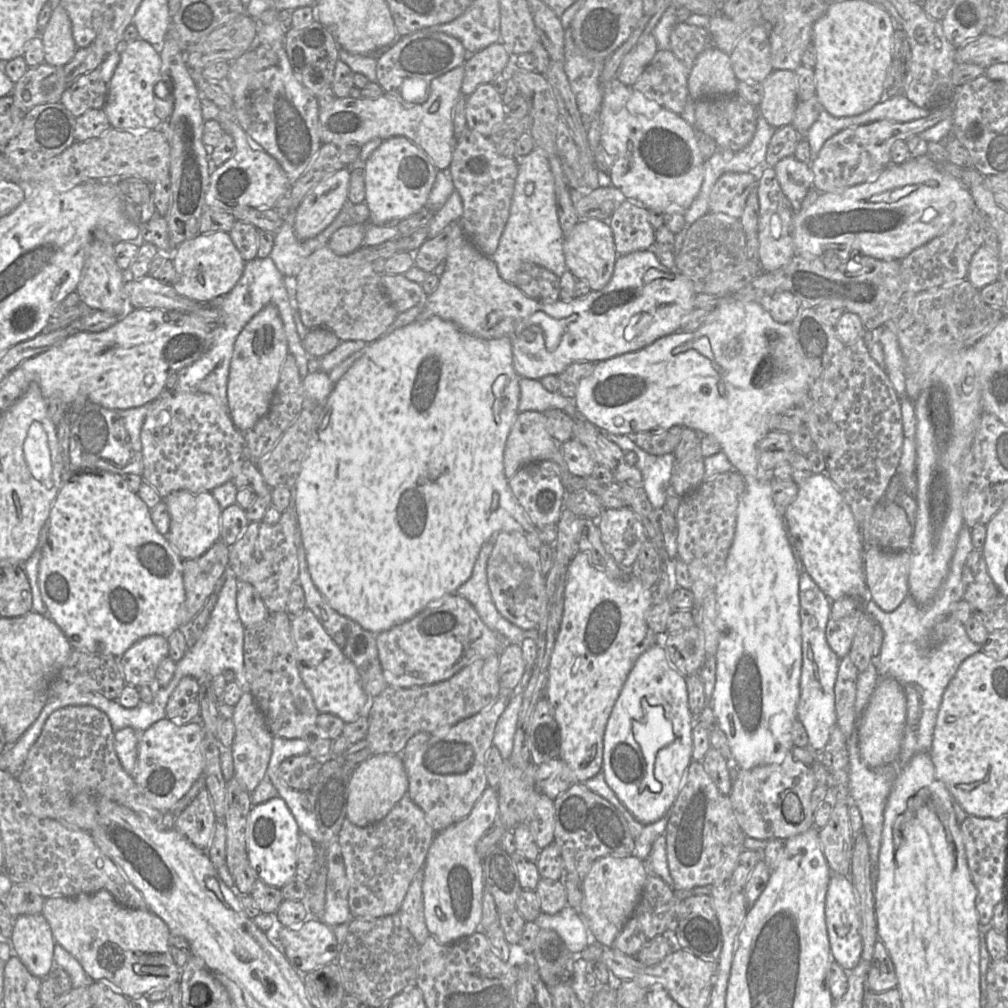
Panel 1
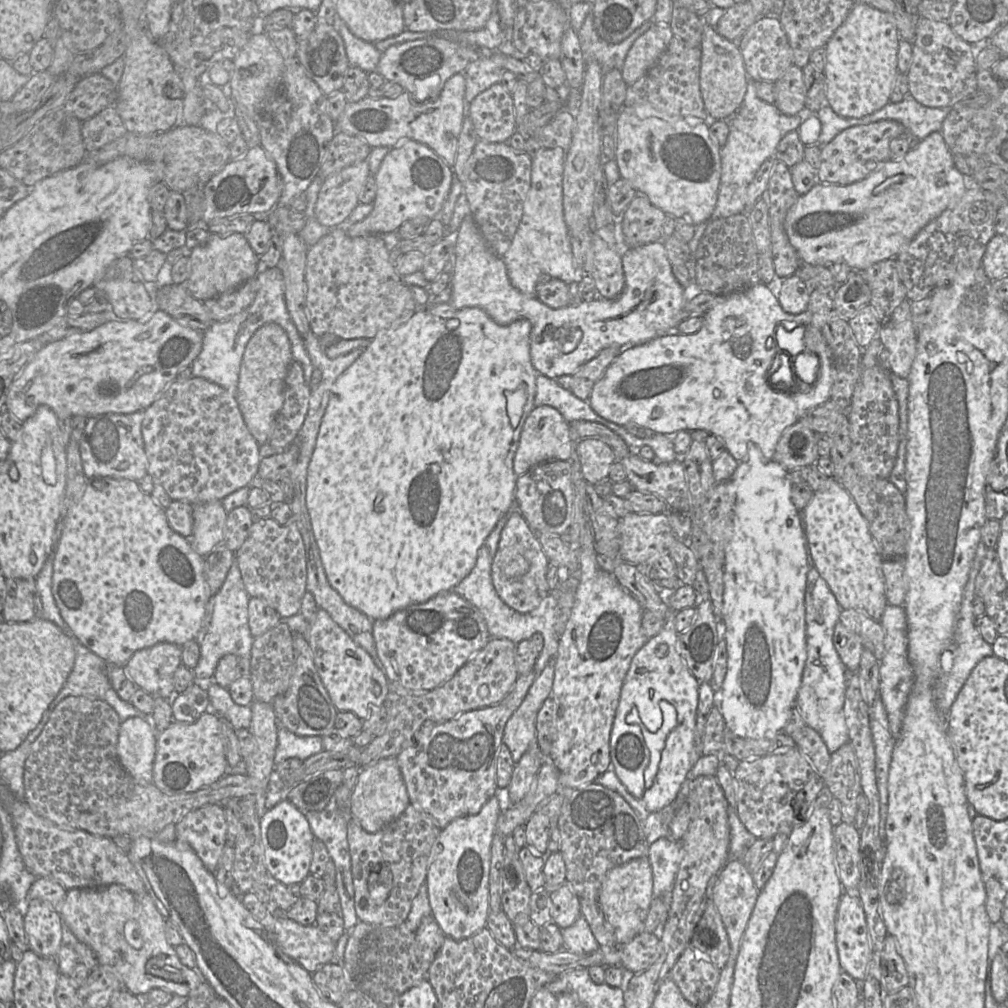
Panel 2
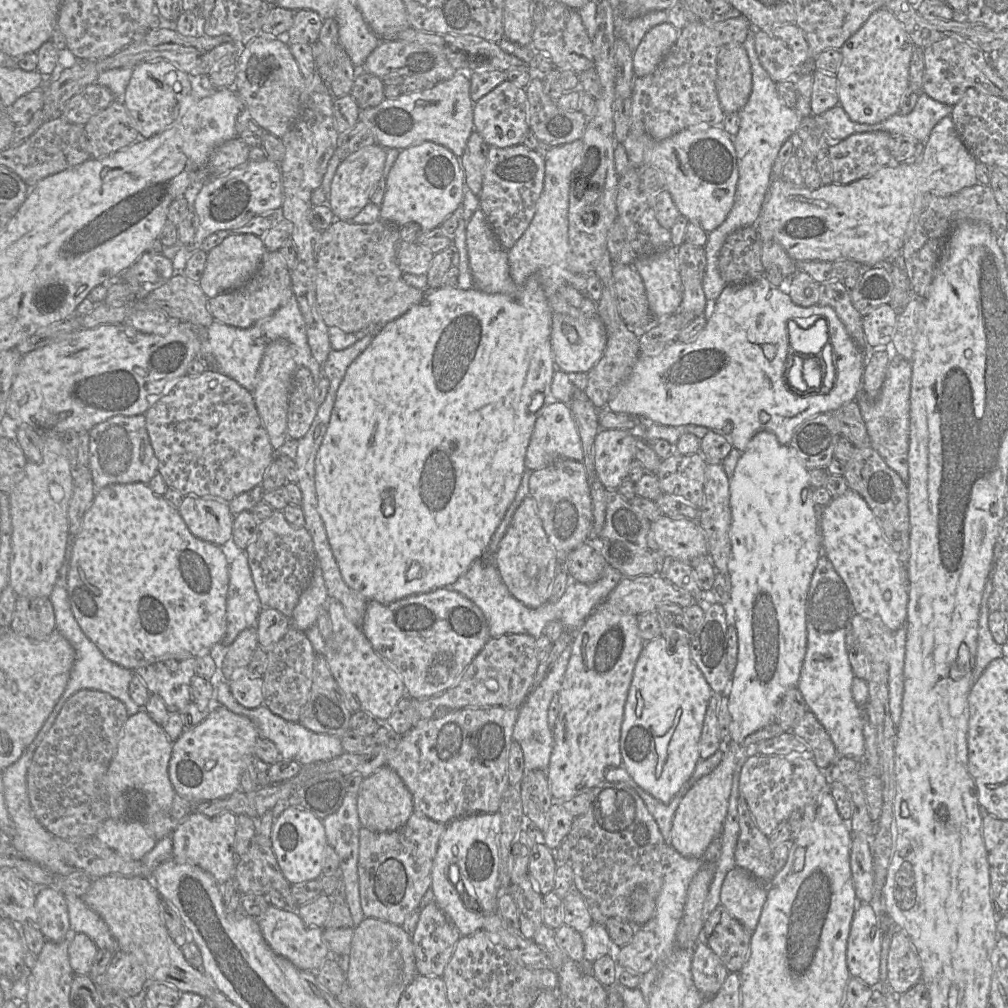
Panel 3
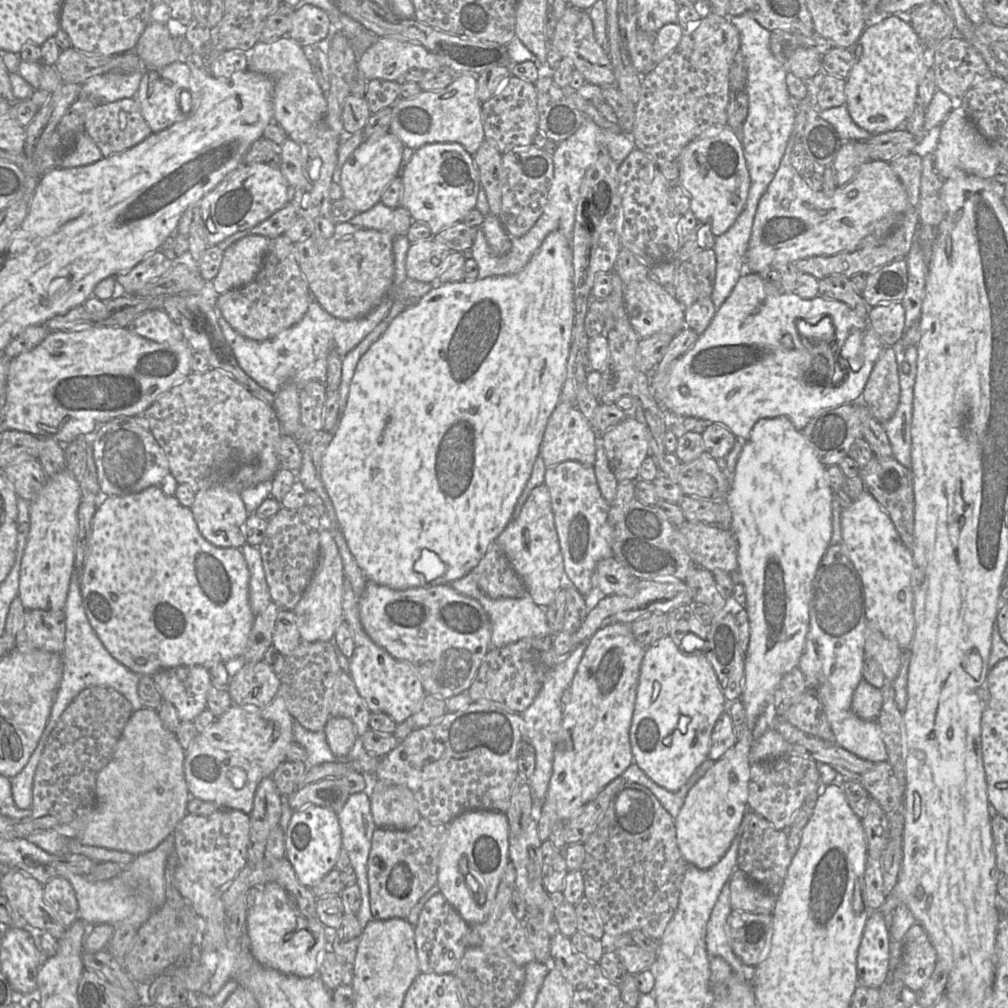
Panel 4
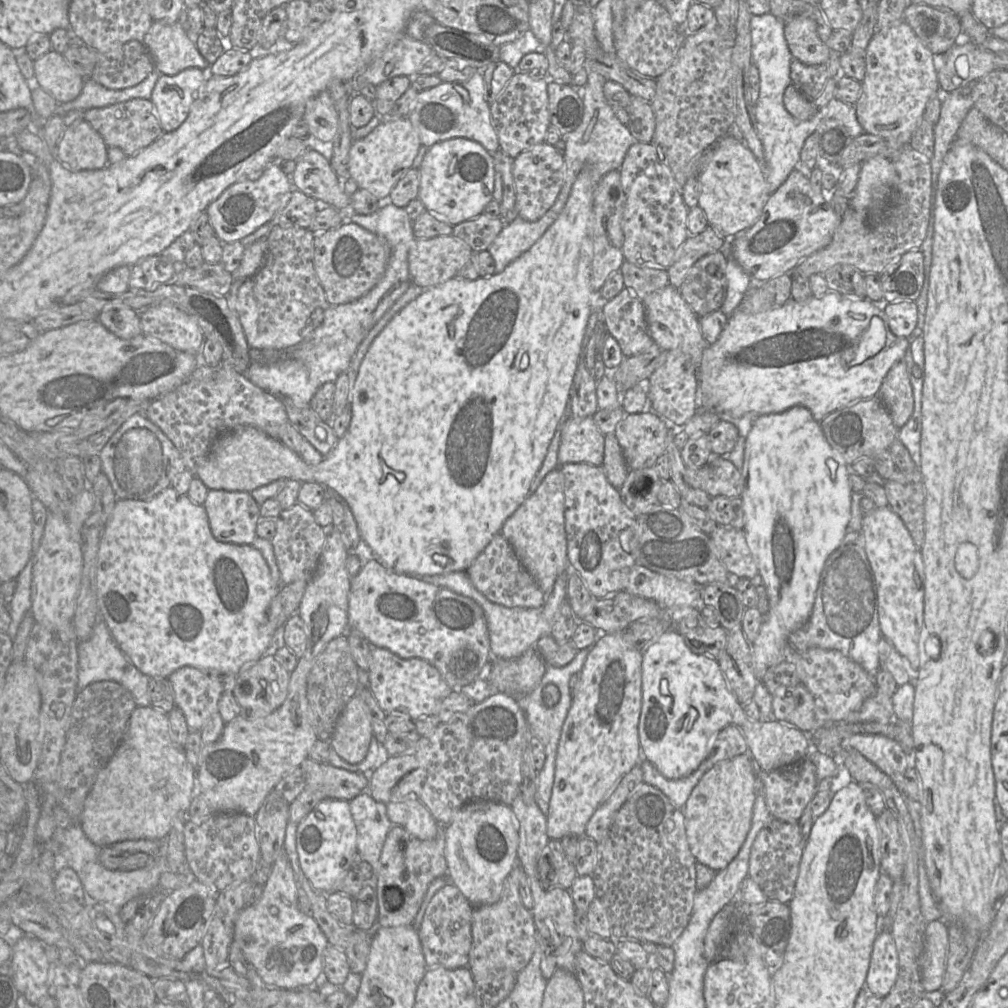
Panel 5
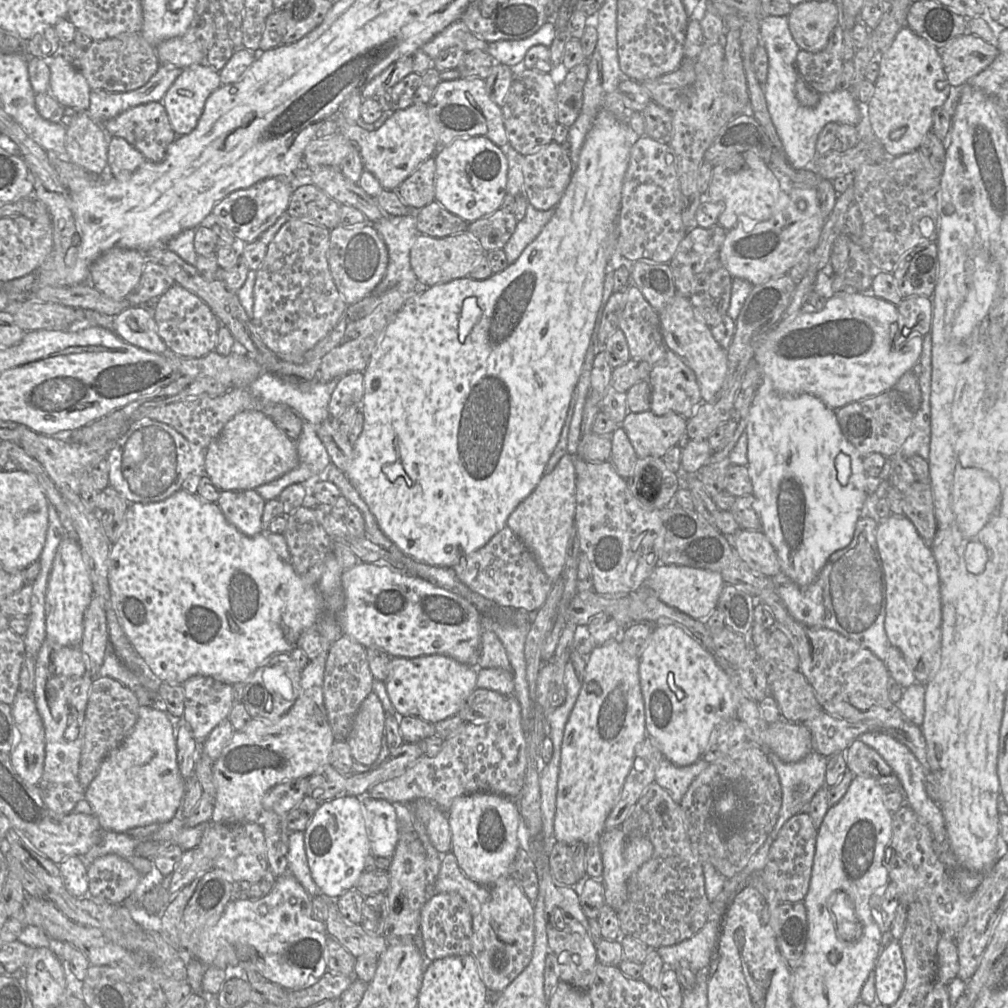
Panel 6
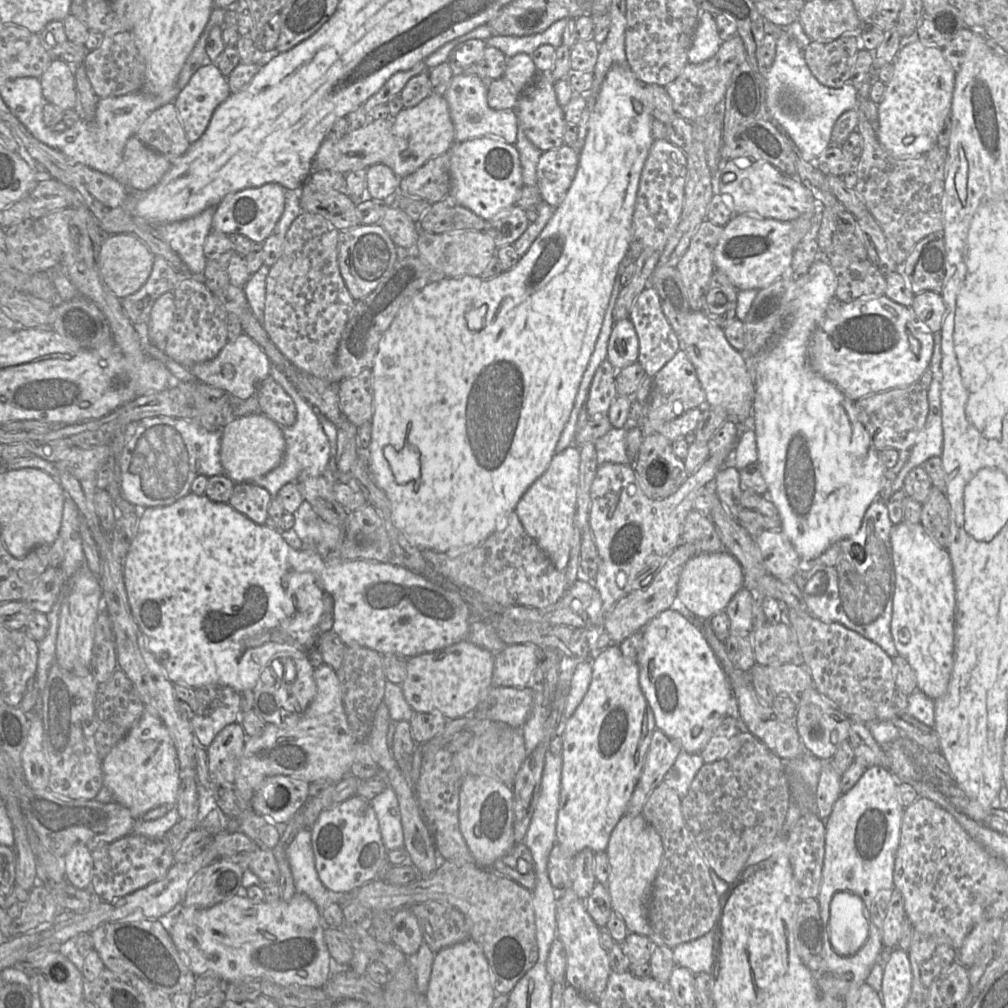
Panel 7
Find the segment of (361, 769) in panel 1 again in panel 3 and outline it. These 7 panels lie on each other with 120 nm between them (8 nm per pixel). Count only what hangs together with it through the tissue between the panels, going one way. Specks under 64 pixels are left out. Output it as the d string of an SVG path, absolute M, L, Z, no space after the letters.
M384 765L370 776L363 778L357 795L360 824L373 832L391 832L400 829L414 812L413 797L397 773Z

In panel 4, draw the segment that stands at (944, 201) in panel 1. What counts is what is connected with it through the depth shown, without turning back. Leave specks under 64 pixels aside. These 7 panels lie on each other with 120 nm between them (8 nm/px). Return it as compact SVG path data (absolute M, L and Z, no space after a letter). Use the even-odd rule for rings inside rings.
M963 107L954 108L941 124L934 165L942 179L975 175L983 179L994 178L1001 166L1000 159L989 141L980 133ZM788 142L776 175L759 201L746 253L746 269L749 272L766 273L773 264L836 255L880 242L899 225L907 209L907 191L888 162L870 160L864 163L848 185L838 187L834 195L827 196L823 191L809 187L803 176L794 169L790 163L793 147L794 142Z

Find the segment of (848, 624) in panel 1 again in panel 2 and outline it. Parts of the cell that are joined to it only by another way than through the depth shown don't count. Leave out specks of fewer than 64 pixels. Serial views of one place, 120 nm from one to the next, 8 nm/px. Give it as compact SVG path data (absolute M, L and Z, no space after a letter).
M839 621L834 627L833 645L847 670L857 672L864 643L856 633L847 629Z

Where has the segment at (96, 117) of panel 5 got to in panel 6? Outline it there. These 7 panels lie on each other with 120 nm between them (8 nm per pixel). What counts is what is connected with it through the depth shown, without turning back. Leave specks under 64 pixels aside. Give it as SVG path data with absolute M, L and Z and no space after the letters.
M148 102L132 107L103 124L103 129L110 137L122 137L143 154L146 160L160 163L166 156L167 149L176 139L166 109L160 102Z

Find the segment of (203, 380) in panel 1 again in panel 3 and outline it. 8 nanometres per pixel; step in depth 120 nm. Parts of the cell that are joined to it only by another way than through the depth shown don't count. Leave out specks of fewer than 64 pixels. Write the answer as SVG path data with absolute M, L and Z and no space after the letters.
M292 293L283 304L271 316L264 318L249 328L237 328L214 320L207 327L210 354L214 360L214 366L207 366L207 369L217 371L253 392L257 383L257 373L267 346L276 340L285 340L294 347L297 355L297 367L308 369L315 382L318 383L322 368L312 356L306 333L306 326L301 314L298 302Z

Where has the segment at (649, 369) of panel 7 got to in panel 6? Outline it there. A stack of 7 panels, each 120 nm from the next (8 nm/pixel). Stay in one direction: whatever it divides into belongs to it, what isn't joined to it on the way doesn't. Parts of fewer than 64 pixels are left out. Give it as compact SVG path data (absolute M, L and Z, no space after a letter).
M628 285L626 293L626 303L619 315L619 329L626 337L631 358L654 366L668 352L659 313L636 286Z

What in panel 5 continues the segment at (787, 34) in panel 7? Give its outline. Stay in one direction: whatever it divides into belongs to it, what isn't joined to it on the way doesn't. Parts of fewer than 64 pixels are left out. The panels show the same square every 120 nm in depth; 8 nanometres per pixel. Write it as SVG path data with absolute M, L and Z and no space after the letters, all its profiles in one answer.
M771 13L753 15L750 20L752 61L757 66L760 76L760 92L755 106L755 119L769 169L766 179L770 185L770 196L786 181L791 171L800 162L800 152L806 139L815 132L822 121L841 122L852 138L866 133L858 121L855 104L844 103L835 98L824 107L817 109L813 116L804 121L795 119L786 110L783 96L785 89L791 84L790 66L793 56L785 38L784 24L785 21Z

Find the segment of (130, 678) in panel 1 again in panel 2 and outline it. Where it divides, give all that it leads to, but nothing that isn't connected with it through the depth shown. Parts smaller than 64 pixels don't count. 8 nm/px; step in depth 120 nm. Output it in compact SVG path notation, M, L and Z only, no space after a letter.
M159 642L136 651L123 665L131 680L153 697L171 700L175 694L174 673L182 664L181 645Z

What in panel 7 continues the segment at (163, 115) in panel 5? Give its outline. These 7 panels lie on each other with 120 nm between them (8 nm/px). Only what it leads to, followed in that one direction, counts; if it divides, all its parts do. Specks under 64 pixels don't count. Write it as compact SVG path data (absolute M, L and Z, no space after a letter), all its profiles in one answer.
M205 62L173 100L190 143L206 130L216 107L230 96L225 77L215 63Z

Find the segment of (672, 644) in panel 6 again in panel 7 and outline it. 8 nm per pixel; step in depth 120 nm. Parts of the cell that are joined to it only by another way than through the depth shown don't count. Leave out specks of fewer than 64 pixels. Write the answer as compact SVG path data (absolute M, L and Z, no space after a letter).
M668 609L661 612L642 631L639 683L653 711L656 728L678 743L682 751L700 754L726 716L739 718L728 678L701 629L679 611Z

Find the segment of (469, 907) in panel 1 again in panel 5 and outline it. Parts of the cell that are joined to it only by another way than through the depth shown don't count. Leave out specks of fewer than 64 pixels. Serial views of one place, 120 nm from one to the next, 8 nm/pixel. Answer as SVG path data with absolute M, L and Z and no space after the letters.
M472 801L462 806L444 826L447 879L473 907L496 903L503 884L518 863L518 823L511 806L493 801Z

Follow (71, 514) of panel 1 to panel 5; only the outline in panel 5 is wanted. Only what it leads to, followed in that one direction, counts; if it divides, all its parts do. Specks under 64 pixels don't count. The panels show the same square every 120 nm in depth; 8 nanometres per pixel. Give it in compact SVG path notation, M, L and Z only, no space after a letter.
M168 487L147 500L117 501L100 539L96 581L100 616L121 651L150 678L168 678L182 667L194 667L220 676L238 674L246 663L253 663L263 657L275 634L268 619L268 609L280 587L273 581L269 566L262 554L252 545L237 545L216 540L211 533L203 505L192 502L186 494L179 494L173 487Z

